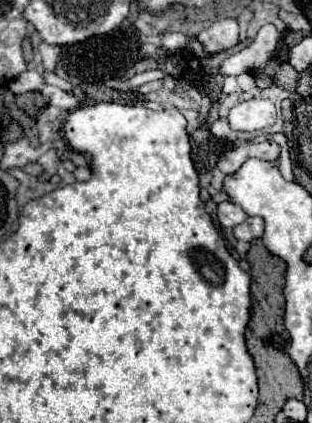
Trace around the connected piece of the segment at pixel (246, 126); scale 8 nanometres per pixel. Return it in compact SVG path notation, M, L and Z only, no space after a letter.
M269 99L241 101L229 111L229 125L235 131L265 131L277 121L277 107Z

